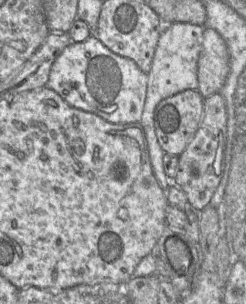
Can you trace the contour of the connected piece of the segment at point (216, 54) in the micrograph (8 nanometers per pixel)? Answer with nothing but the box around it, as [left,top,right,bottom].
[197,28,230,98]

